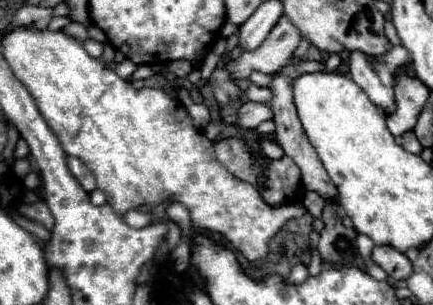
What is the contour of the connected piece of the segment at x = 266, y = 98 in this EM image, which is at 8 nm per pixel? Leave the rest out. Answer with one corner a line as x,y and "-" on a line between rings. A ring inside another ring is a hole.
250,84
250,88
246,90
246,100
258,102
258,104
270,104
272,92
270,92
270,88
260,88
256,84

